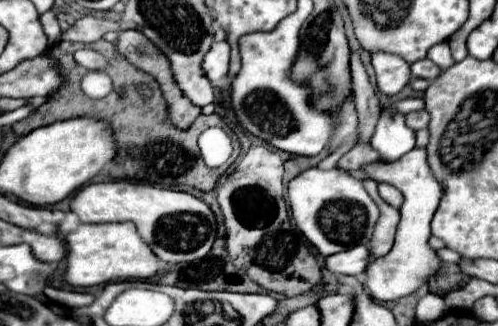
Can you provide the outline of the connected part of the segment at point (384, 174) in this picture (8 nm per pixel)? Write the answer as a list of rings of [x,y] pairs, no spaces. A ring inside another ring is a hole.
[[[414,148],[412,152],[404,154],[400,160],[392,164],[372,164],[372,168],[362,170],[378,182],[396,186],[404,196],[404,204],[400,208],[402,220],[398,224],[396,242],[392,250],[386,256],[374,260],[364,274],[364,288],[368,290],[368,294],[380,302],[392,302],[402,296],[414,294],[420,286],[428,284],[430,278],[436,278],[440,274],[442,260],[438,258],[436,250],[428,244],[428,240],[432,236],[430,222],[442,198],[442,184],[436,180],[436,176],[428,166],[426,148]]]

